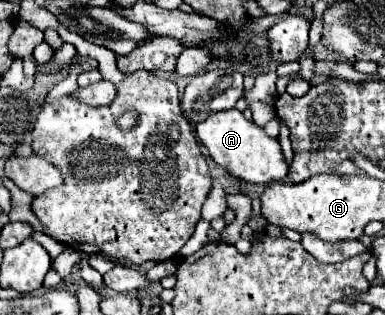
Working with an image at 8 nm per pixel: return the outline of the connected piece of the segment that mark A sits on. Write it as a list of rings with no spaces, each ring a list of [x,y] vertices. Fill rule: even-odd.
[[[237,108],[209,114],[203,122],[197,124],[195,132],[199,142],[209,150],[209,156],[239,180],[249,184],[271,184],[285,180],[289,166],[283,158],[277,138],[267,136],[263,128],[249,122]]]

